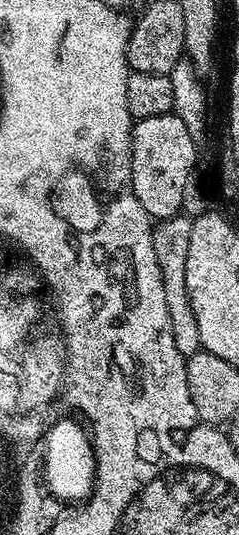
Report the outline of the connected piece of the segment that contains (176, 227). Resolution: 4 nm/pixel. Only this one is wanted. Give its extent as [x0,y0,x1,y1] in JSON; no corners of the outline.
[152,215,202,357]

